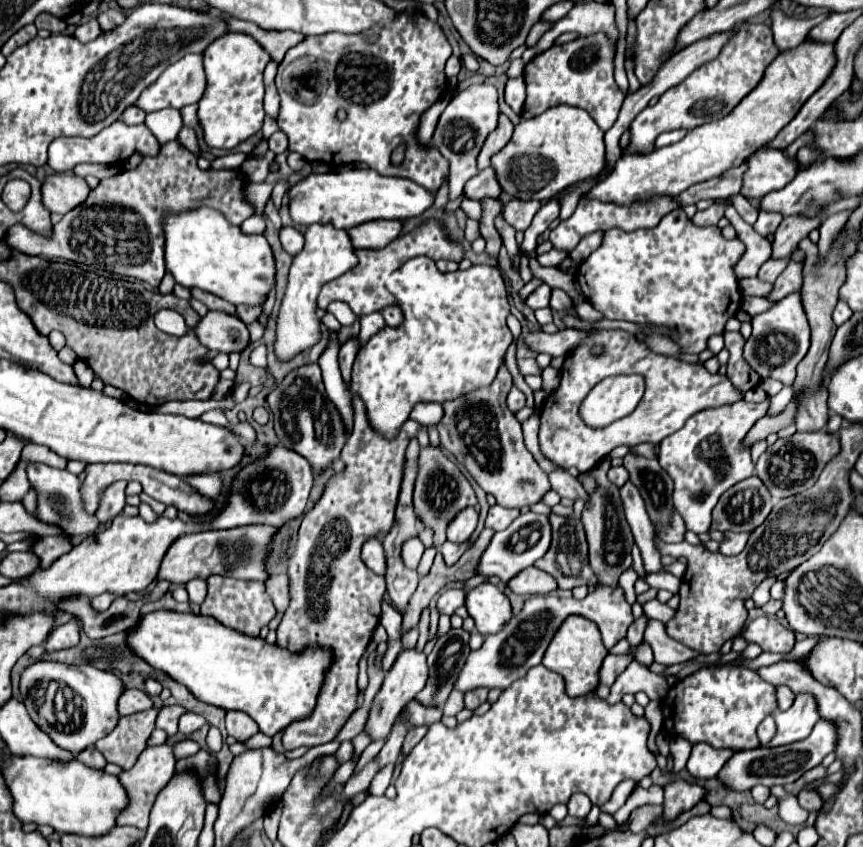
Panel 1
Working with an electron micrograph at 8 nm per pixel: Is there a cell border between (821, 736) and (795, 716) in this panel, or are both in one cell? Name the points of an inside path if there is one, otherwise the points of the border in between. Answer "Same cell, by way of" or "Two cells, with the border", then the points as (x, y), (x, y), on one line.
Two cells, with the border (764, 747), (776, 748), (777, 746), (794, 744), (795, 742), (805, 740), (820, 719)

